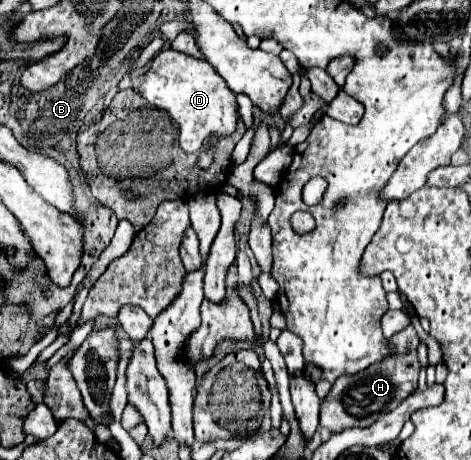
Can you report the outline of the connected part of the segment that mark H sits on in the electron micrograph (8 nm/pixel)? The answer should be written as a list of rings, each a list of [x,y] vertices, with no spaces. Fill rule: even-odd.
[[[407,327],[391,337],[397,353],[387,357],[385,361],[357,373],[351,377],[339,377],[333,385],[327,399],[321,403],[321,427],[331,433],[339,433],[349,427],[369,427],[375,423],[375,417],[381,413],[393,411],[403,399],[407,399],[417,389],[417,379],[421,371],[421,363],[417,357],[419,337],[415,327]]]

